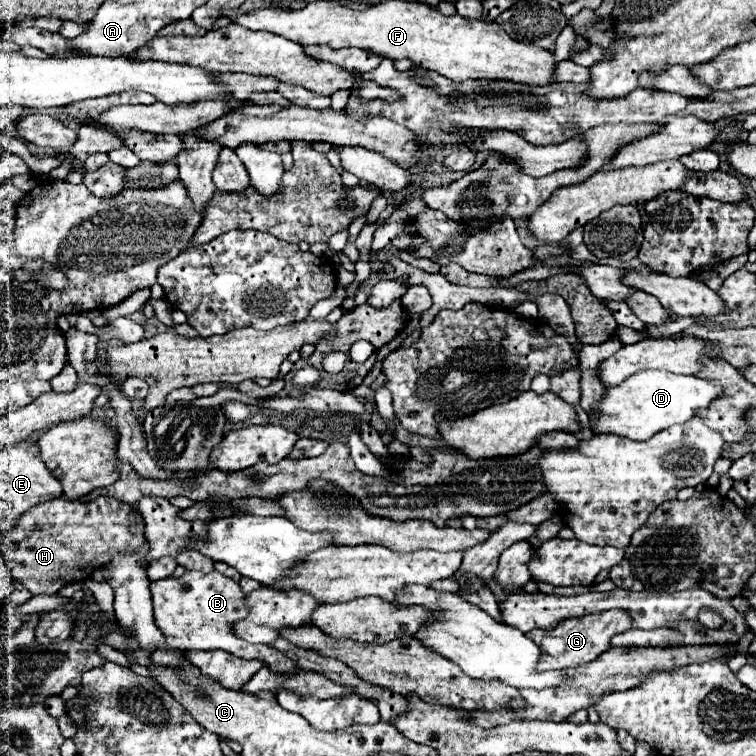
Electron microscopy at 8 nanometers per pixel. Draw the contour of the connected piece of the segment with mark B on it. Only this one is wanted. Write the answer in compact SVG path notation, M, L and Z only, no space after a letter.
M186 571L182 577L168 577L150 583L152 601L154 601L154 621L158 629L164 633L168 647L178 651L212 651L222 649L242 659L262 659L276 673L294 671L296 663L292 663L284 653L272 649L268 645L252 645L244 639L238 639L232 631L232 625L238 619L248 615L244 607L244 593L236 581L218 571L208 575L200 571Z

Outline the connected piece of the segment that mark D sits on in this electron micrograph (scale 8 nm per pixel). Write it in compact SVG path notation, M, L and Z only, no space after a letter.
M660 369L638 371L620 385L604 391L604 397L594 407L594 419L590 417L590 429L596 435L616 433L634 441L646 441L674 423L688 421L694 417L694 411L708 407L708 403L712 403L712 399L716 399L720 393L722 387L718 383L710 383L694 375L676 375Z

